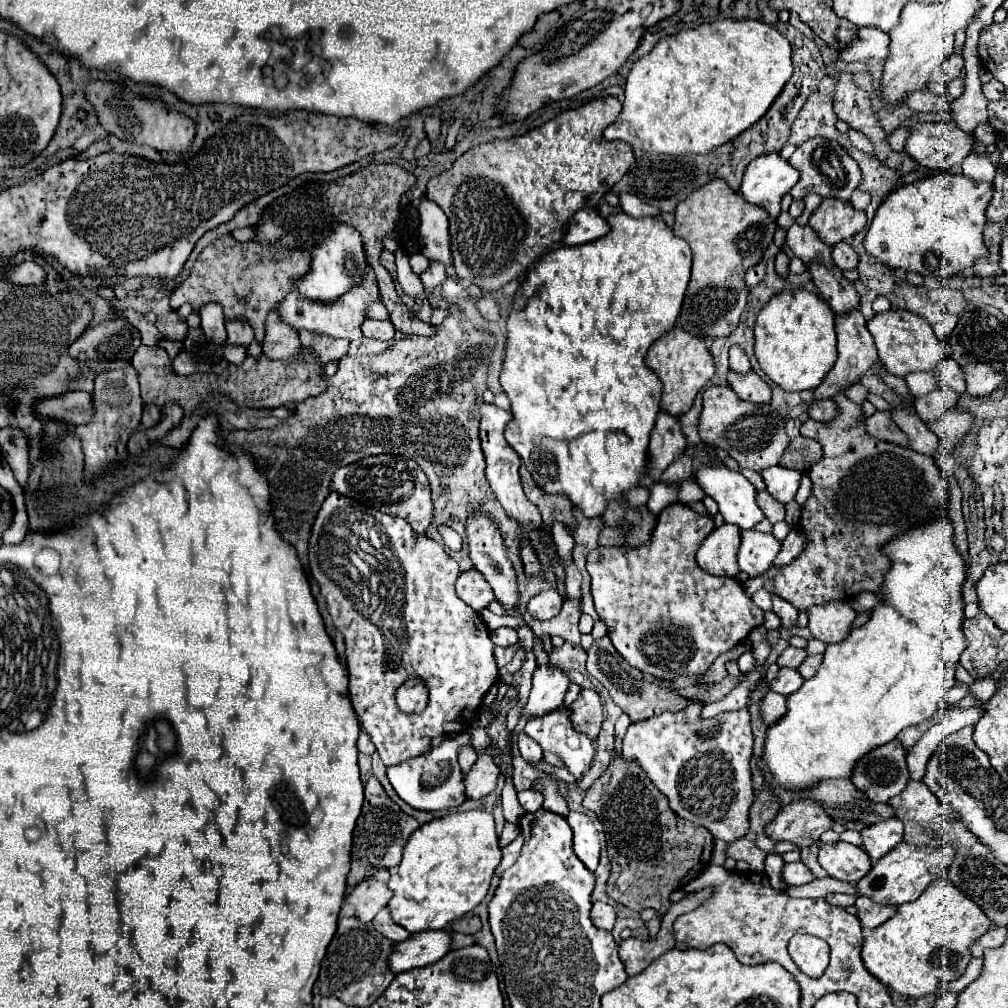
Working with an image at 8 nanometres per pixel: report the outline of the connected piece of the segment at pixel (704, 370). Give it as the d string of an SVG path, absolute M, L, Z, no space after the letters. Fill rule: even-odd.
M673 328L669 330L663 338L659 338L647 352L645 360L647 368L651 368L657 378L663 382L661 390L661 410L671 414L671 416L681 416L687 410L691 410L693 400L697 392L713 378L715 366L713 366L713 356L705 344L703 338L691 338L685 330Z

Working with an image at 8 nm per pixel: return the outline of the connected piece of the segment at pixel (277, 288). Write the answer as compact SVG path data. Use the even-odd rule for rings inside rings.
M225 234L213 240L197 256L189 276L181 280L171 296L171 308L177 310L185 302L199 310L207 302L223 304L225 320L247 318L255 330L257 342L263 342L265 318L273 304L281 302L287 292L293 290L295 278L307 274L311 266L311 254L303 248L285 248L285 246L263 246L259 242L237 242L231 234Z

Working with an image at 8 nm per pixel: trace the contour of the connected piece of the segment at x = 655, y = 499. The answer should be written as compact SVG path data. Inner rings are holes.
M657 482L653 488L651 488L651 494L649 494L649 502L647 502L647 508L657 516L663 508L667 508L669 504L677 502L677 494L679 494L679 482L673 482L673 484L665 484L665 482Z

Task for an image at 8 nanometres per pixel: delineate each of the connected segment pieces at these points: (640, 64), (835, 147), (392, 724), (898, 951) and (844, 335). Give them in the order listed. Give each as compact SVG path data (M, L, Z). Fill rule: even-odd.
M717 20L715 24L701 24L693 30L681 30L673 36L663 38L647 56L643 56L641 60L637 60L627 76L627 84L625 84L625 100L623 100L623 110L619 114L619 118L605 128L605 138L607 140L625 140L629 142L635 150L643 150L643 152L659 152L659 154L687 154L687 152L695 152L695 154L707 154L713 148L737 138L741 132L745 132L747 128L751 128L773 104L773 100L781 94L783 86L787 84L787 80L793 74L793 66L791 66L791 46L787 42L787 38L783 34L779 34L775 28L759 22L759 20Z
M811 138L797 146L797 150L791 154L789 164L801 174L799 182L791 188L793 198L805 198L807 194L815 192L823 198L839 198L839 200L849 200L853 190L861 182L861 170L855 160L849 158L849 154L837 144L827 138Z
M331 492L311 526L309 568L311 576L319 582L335 628L345 636L349 698L361 728L369 734L383 764L395 766L407 758L425 754L435 736L469 730L483 696L499 678L499 668L485 622L455 594L455 582L461 570L447 550L425 534L413 534L403 518L393 518ZM411 678L419 678L429 692L427 706L419 714L401 712L395 702L397 688Z
M947 876L931 882L925 892L907 906L899 906L895 916L877 926L863 942L861 958L865 968L889 990L903 996L921 998L941 988L941 984L961 978L971 962L969 944L991 928L991 920L961 894Z
M849 310L847 314L837 314L835 316L835 330L837 330L837 352L839 352L839 358L837 358L835 366L829 370L829 374L823 378L823 382L817 388L813 388L813 396L817 400L831 398L841 388L857 384L859 378L863 376L863 372L879 360L875 344L873 344L873 338L871 338L871 334L867 330L867 324L865 324L865 318L863 318L863 314L859 310Z

